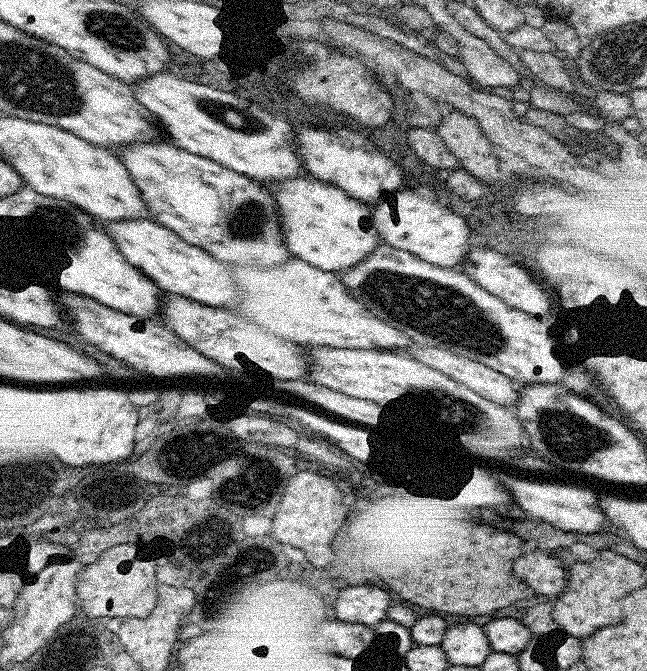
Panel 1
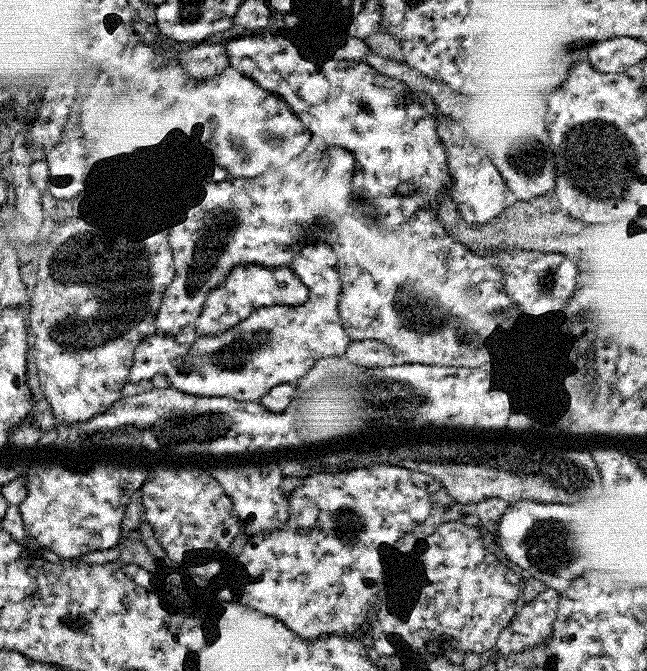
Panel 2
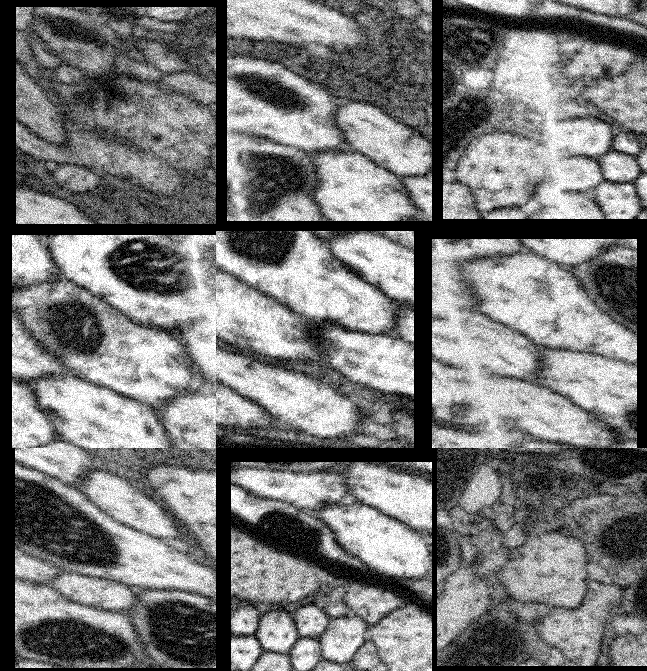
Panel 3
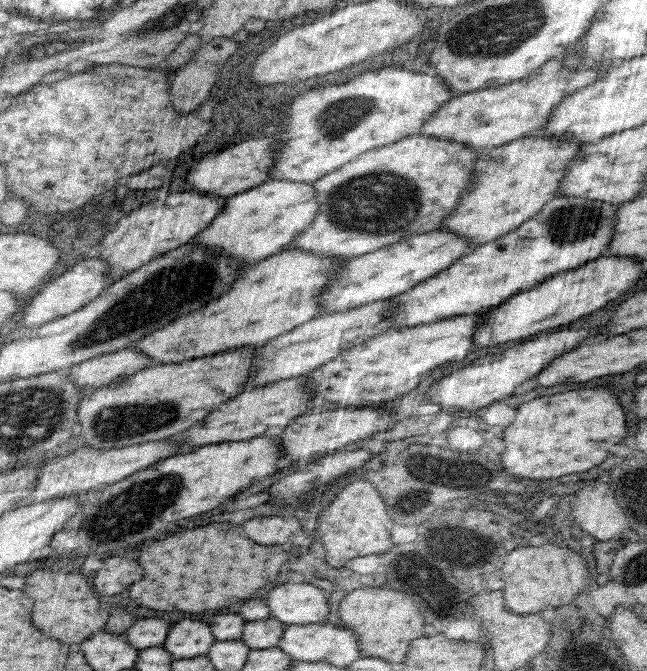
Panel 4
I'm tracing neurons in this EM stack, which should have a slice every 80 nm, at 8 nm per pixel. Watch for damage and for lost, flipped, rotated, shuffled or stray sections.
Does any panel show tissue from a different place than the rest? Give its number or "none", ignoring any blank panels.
2

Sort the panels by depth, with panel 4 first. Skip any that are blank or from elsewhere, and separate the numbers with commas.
4, 3, 1

